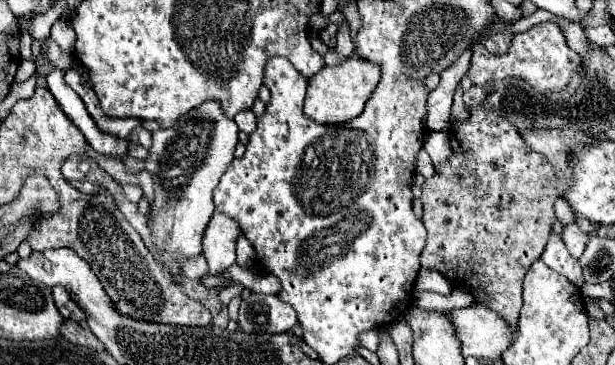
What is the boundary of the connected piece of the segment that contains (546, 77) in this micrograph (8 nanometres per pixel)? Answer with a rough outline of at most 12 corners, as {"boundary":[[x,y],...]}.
{"boundary":[[556,23],[512,35],[504,55],[476,43],[472,85],[520,77],[572,95],[580,55]]}

